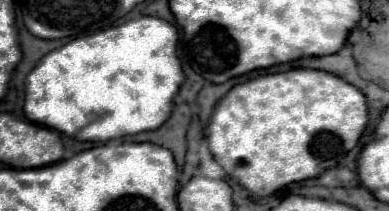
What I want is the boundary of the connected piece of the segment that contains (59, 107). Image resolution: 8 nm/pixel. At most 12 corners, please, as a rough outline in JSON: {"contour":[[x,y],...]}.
{"contour":[[153,16],[26,77],[26,119],[92,143],[154,131],[186,81]]}

